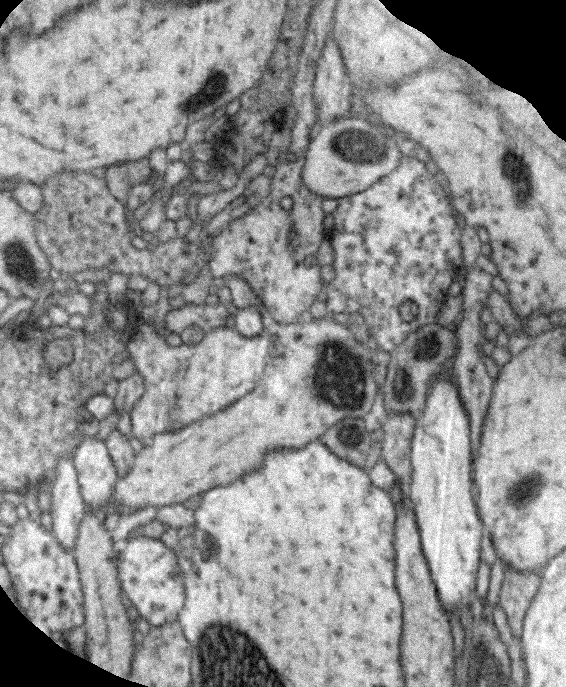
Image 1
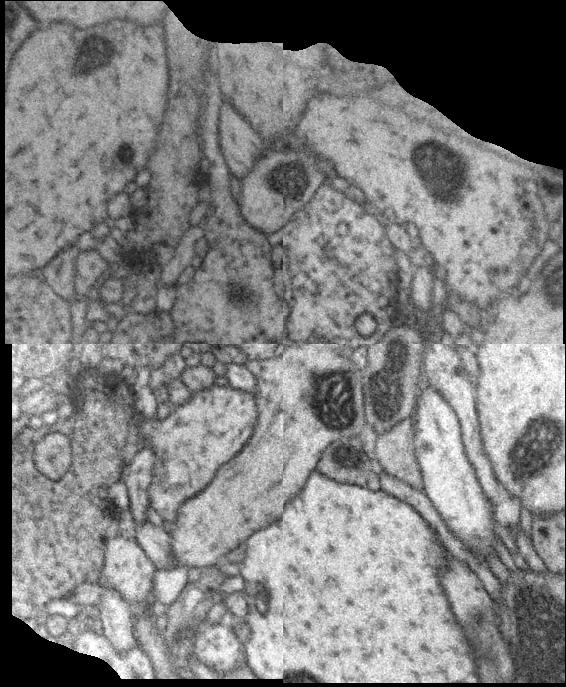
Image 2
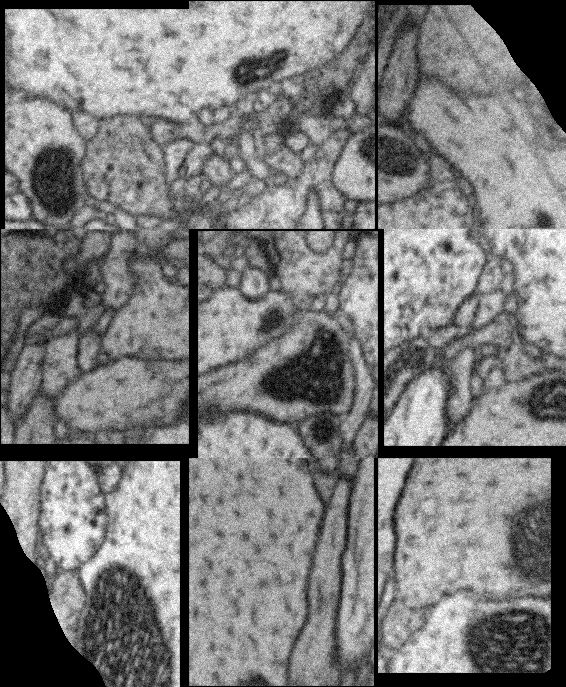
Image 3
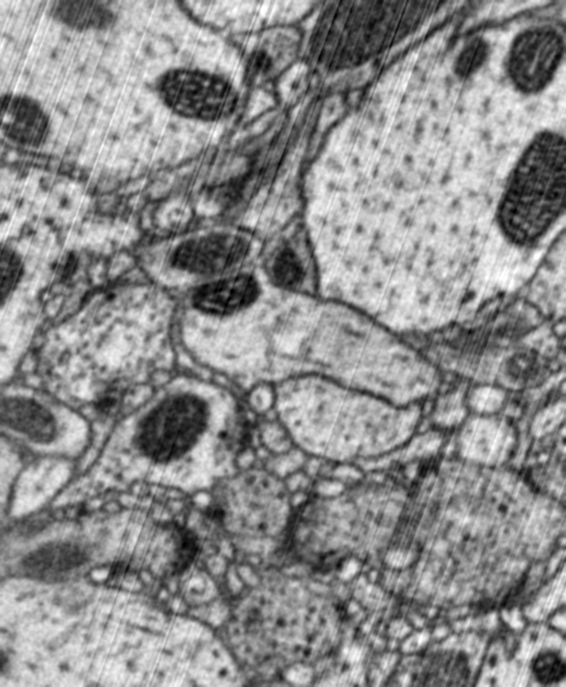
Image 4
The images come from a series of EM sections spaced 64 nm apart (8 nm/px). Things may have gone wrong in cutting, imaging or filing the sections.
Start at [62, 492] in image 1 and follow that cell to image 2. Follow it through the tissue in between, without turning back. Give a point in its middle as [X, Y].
[116, 620]

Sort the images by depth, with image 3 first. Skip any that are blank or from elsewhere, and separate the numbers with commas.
3, 1, 2, 4

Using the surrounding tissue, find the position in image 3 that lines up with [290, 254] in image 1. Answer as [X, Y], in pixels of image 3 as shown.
[316, 242]

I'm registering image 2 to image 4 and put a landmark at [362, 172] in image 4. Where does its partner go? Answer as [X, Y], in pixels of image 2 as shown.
[406, 565]

